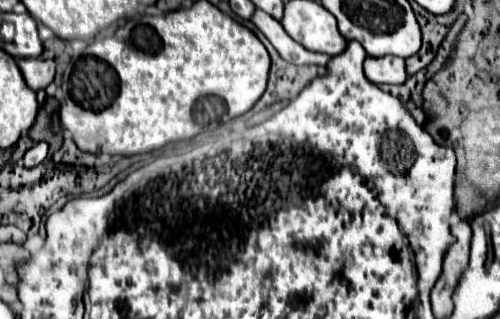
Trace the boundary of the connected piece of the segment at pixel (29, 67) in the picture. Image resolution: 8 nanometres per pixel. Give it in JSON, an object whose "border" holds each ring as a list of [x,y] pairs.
{"border":[[[40,57],[19,59],[19,69],[33,91],[45,89],[55,77],[55,63],[51,59]]]}

